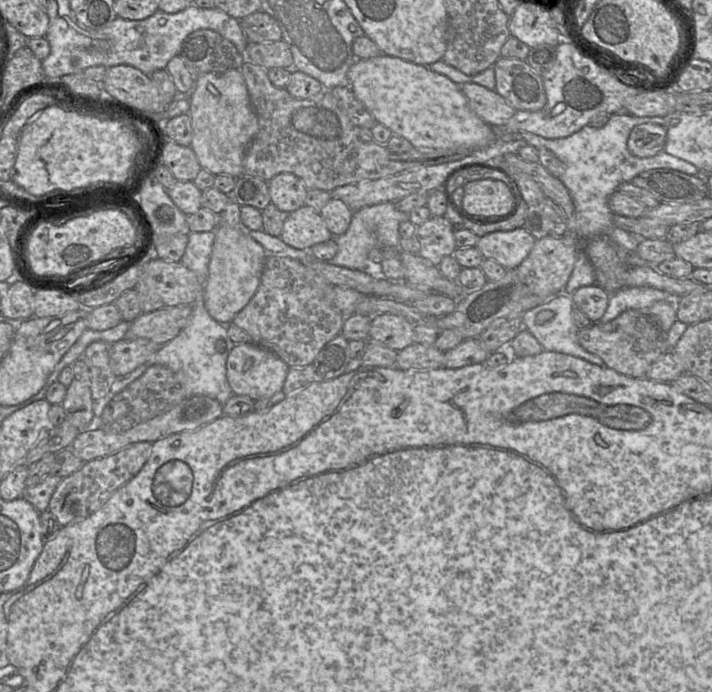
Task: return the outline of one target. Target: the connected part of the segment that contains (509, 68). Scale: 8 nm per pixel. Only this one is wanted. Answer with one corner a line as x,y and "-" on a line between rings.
500,57
494,66
496,89
515,110
542,110
547,97
542,81
526,60

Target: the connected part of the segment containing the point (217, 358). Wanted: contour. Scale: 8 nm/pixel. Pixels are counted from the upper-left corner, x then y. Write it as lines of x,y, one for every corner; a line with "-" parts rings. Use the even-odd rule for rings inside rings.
196,300
192,305
192,313
182,331
170,342
160,347
158,352
145,364
161,365
172,370
179,382
186,388
186,397
204,395
225,404
234,394
227,380
226,362
230,351
237,345
228,336
227,326
214,320
204,306
204,302
-
217,340
226,342
226,350
219,353
215,349

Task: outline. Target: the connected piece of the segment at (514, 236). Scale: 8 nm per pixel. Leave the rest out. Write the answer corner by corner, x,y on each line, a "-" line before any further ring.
520,227
486,234
476,247
484,259
494,260
507,270
515,270
529,255
536,240
524,227

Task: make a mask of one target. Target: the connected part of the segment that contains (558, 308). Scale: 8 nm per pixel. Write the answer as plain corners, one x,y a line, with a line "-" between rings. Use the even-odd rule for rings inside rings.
561,292
551,297
546,303
524,312
523,328
527,329
542,345
545,351
572,355
598,366
606,366
595,354
586,351
578,341
579,329
572,317
574,303
571,295
-
541,311
554,312
554,317
544,324
537,324
535,319

